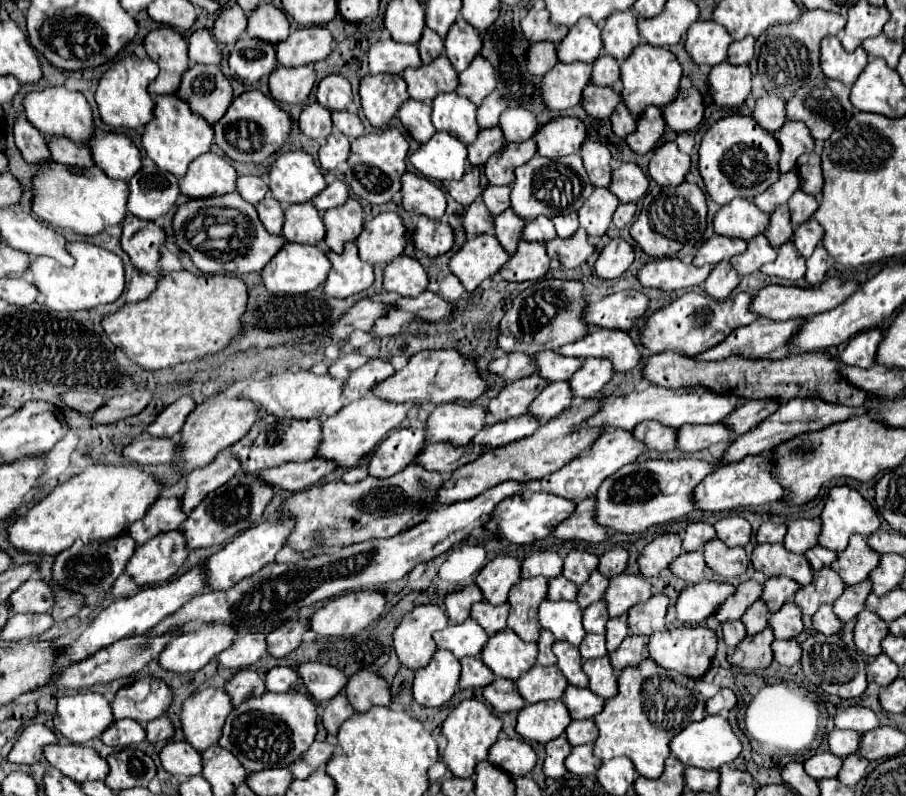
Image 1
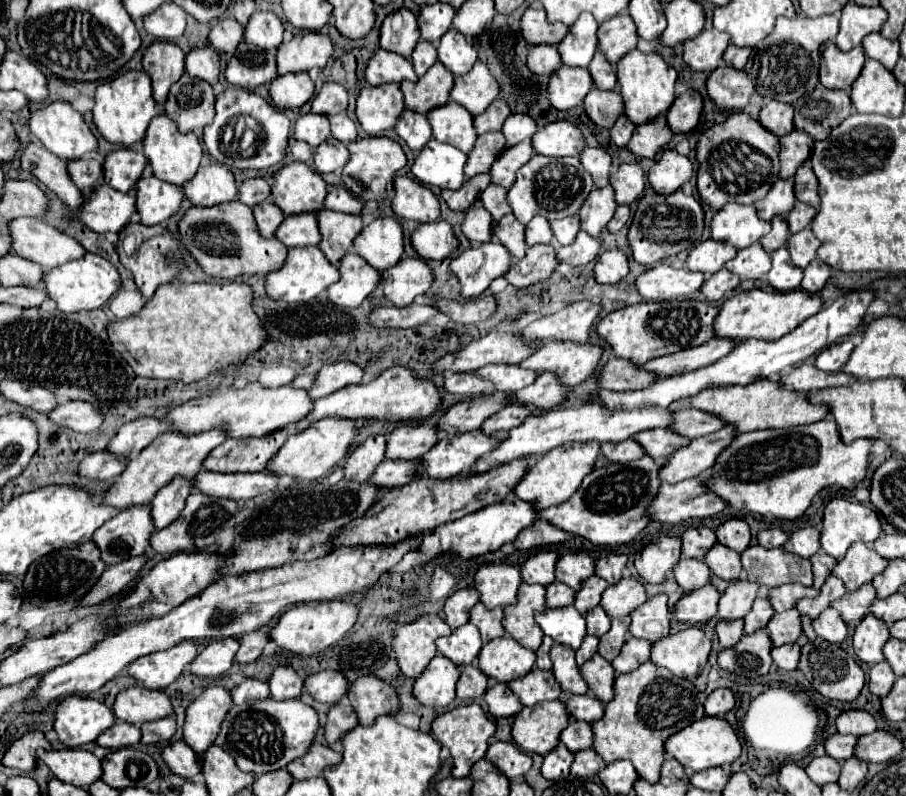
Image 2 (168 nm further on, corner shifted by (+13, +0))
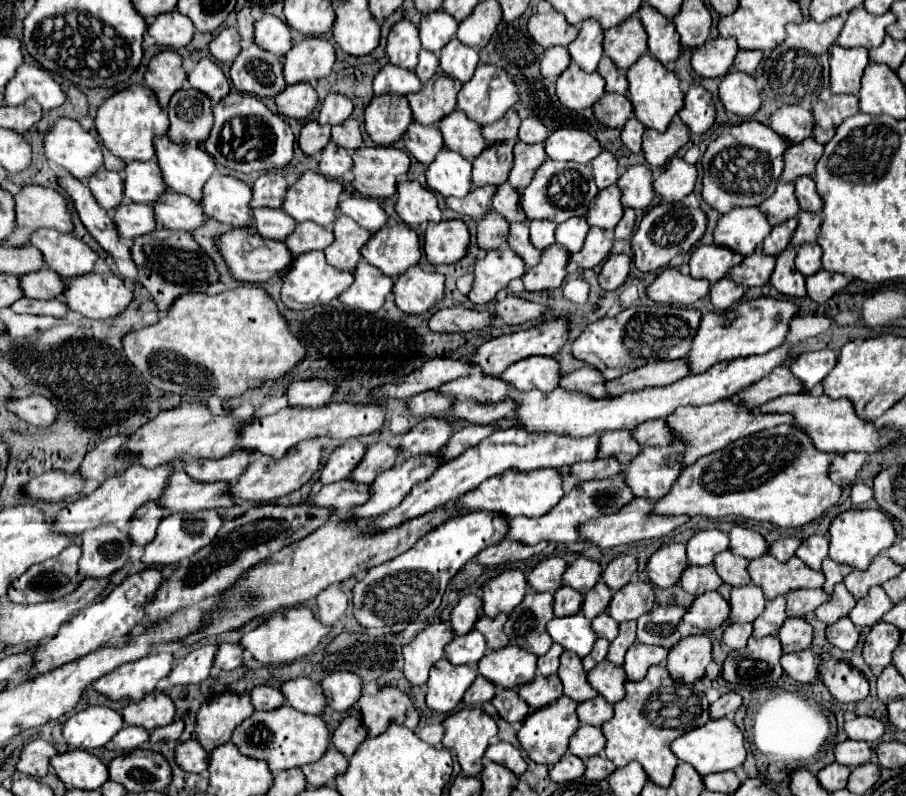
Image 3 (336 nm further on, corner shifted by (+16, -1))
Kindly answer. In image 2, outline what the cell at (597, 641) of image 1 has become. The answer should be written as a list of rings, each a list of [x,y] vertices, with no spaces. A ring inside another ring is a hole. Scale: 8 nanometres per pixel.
[[[585,636],[581,648],[577,650],[577,666],[583,666],[597,652],[597,644],[599,644],[597,636]]]

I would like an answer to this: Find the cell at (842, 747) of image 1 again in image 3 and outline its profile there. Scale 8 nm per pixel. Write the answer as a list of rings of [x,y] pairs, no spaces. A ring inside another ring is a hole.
[[[840,741],[832,745],[836,763],[840,765],[848,765],[848,767],[856,767],[860,763],[868,763],[872,759],[872,745],[866,741]]]

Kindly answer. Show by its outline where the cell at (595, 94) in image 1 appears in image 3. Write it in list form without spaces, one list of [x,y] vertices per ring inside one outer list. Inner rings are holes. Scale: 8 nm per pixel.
[[[606,93],[598,101],[598,107],[602,111],[608,111],[608,117],[606,117],[608,127],[620,129],[632,117],[632,103],[628,103],[628,97],[620,95],[620,93]]]

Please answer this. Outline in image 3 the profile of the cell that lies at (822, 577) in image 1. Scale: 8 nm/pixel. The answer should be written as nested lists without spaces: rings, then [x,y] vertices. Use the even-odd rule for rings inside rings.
[[[838,583],[834,587],[834,593],[830,595],[830,599],[818,607],[814,613],[822,623],[834,623],[840,617],[846,617],[848,611],[856,605],[856,599],[850,595],[850,591],[844,587],[844,583]]]

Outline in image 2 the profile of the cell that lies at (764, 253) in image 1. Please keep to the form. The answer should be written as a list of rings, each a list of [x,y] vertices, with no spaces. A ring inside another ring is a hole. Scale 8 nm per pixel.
[[[755,242],[749,248],[739,250],[737,256],[731,262],[727,262],[725,268],[731,270],[739,278],[759,280],[761,276],[765,276],[771,270],[771,256],[763,250],[763,246],[759,242]]]

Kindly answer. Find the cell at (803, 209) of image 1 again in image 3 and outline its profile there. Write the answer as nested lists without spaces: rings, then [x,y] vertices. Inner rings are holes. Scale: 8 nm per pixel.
[[[800,211],[798,215],[798,227],[792,235],[792,245],[798,247],[800,243],[806,243],[806,241],[816,241],[818,237],[818,231],[820,231],[820,215],[818,213],[808,213],[808,211]]]

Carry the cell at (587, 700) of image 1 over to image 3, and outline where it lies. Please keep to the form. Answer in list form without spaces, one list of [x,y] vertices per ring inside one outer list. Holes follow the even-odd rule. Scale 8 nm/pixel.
[[[594,697],[594,699],[588,699],[588,701],[580,703],[576,713],[578,713],[580,723],[594,725],[594,727],[600,727],[604,721],[608,721],[614,715],[612,705],[606,703],[604,697]]]

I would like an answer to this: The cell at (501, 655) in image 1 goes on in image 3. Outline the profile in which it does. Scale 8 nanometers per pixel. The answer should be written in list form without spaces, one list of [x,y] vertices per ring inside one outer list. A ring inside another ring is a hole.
[[[508,645],[504,649],[488,651],[480,659],[478,671],[494,685],[504,689],[514,689],[534,679],[536,659],[538,659],[536,655],[524,651],[522,647]]]

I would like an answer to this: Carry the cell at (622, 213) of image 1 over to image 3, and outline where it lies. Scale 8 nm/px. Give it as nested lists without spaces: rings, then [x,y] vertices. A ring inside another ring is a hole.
[[[624,209],[624,215],[614,229],[614,239],[628,239],[634,233],[634,225],[636,225],[636,211]]]

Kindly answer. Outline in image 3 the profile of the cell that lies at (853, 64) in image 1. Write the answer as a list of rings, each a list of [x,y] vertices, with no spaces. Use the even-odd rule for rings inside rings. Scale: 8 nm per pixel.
[[[832,45],[830,91],[856,95],[860,89],[860,79],[862,79],[866,65],[868,65],[868,51],[864,47],[844,49],[840,45]]]

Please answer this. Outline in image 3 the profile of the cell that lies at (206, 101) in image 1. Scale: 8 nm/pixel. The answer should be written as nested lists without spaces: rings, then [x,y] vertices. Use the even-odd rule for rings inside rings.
[[[182,87],[168,105],[168,137],[174,143],[202,143],[212,129],[212,101],[198,89]]]

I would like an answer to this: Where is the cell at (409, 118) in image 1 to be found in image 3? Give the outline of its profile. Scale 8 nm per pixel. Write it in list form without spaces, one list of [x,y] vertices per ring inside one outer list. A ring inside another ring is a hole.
[[[416,121],[410,123],[408,131],[402,135],[402,141],[406,145],[406,151],[412,153],[424,165],[428,165],[436,157],[436,151],[444,147],[440,139],[440,131],[436,131],[436,125],[424,127]]]

